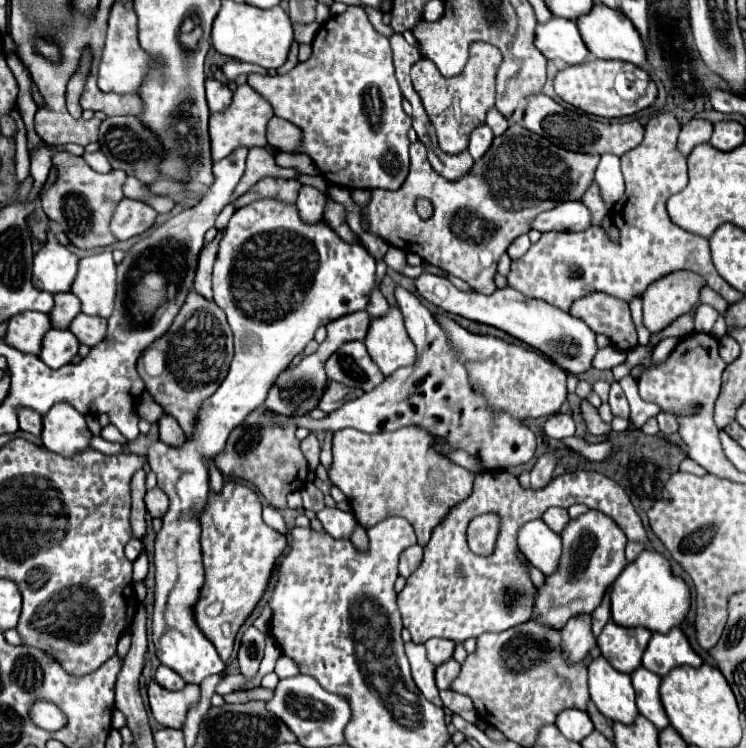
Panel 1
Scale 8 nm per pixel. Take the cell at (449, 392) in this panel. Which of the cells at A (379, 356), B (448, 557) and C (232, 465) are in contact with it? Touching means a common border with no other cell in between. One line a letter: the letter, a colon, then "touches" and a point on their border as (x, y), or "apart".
A: touches (409, 338)
B: touches (497, 469)
C: touches (276, 425)

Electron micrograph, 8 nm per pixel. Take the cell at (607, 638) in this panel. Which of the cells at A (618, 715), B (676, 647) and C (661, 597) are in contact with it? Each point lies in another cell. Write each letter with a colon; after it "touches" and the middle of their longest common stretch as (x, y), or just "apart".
A: touches (613, 667)
B: touches (645, 649)
C: touches (631, 627)

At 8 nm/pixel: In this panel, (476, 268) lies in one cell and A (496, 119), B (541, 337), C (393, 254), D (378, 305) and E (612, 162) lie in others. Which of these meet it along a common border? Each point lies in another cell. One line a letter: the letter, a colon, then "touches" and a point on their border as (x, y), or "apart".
A: touches (504, 132)
B: touches (483, 293)
C: touches (399, 248)
D: apart
E: touches (597, 167)

